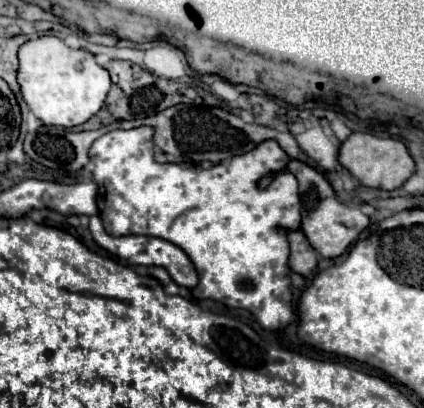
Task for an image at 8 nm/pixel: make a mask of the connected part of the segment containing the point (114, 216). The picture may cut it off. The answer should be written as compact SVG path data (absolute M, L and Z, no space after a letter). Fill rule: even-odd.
M138 127L130 131L110 131L94 141L90 159L94 161L92 175L98 183L98 209L104 229L114 237L146 233L178 245L194 261L194 267L198 271L200 281L192 289L192 295L196 299L210 297L228 307L248 309L264 329L284 329L294 319L294 311L288 279L290 245L286 233L280 233L278 229L290 231L301 228L302 203L294 175L276 175L270 187L264 191L258 189L258 179L266 173L282 171L290 157L282 153L276 141L264 141L262 145L258 145L258 149L244 153L242 157L222 161L212 169L190 163L156 163L152 135L154 131L150 127Z

